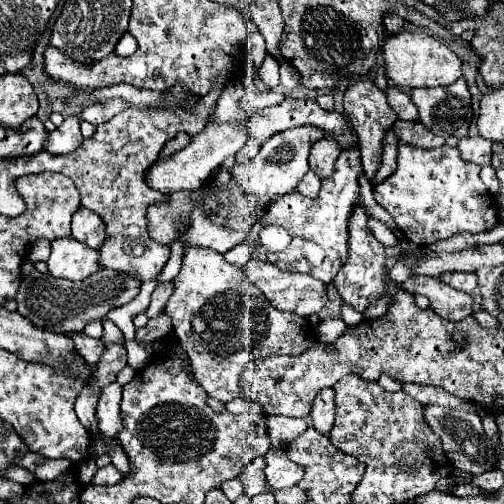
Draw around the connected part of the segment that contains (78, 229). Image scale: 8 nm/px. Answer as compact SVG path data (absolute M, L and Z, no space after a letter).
M79 207L75 211L71 229L73 229L73 237L77 241L83 241L85 245L89 245L93 249L99 249L105 239L105 225L103 225L101 217L97 217L95 213L91 213L85 207Z

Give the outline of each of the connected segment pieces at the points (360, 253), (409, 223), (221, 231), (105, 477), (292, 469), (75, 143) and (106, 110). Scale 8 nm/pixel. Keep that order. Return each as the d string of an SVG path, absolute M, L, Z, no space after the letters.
M359 205L355 207L355 215L351 215L351 223L349 227L349 257L347 263L343 263L343 267L339 269L339 273L333 279L333 285L337 289L337 293L341 295L341 299L351 305L355 311L363 313L367 309L369 303L373 303L375 299L379 299L385 293L393 293L395 287L387 285L387 271L385 271L385 247L373 237L373 233L367 229L367 213L365 209Z
M397 143L397 169L375 187L375 201L391 213L399 229L417 245L433 245L455 233L483 233L497 225L497 201L479 179L481 167L461 159L455 147L423 149Z
M193 207L193 217L191 217L191 227L185 235L185 245L197 245L197 247L207 247L219 253L225 253L233 249L237 243L247 239L245 231L235 231L225 225L215 225L211 223L201 207Z
M107 465L107 467L101 467L93 479L91 485L115 485L123 479L123 473L117 471L113 465Z
M271 449L265 455L267 467L265 467L265 481L267 481L267 491L275 493L279 489L289 489L299 483L303 477L303 467L297 463L291 463L287 453L283 449Z
M69 117L63 121L61 127L57 127L53 133L49 133L47 143L43 151L51 155L67 155L69 151L75 151L83 141L79 121L75 117Z
M91 103L91 107L85 107L85 111L83 111L83 119L93 125L101 125L101 123L109 121L111 117L113 117L111 105L105 105L105 103Z

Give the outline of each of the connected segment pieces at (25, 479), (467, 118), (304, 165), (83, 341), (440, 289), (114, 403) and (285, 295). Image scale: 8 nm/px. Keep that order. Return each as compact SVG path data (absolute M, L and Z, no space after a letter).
M13 467L11 471L7 471L7 473L5 473L5 479L17 481L17 483L21 483L21 485L35 481L33 473L29 473L29 471L27 471L27 469L23 469L23 467Z
M459 77L453 85L447 87L437 87L437 89L411 89L411 99L419 109L419 121L433 131L435 135L441 137L465 137L469 133L469 125L471 125L471 117L473 117L473 109L471 109L471 95L465 83L465 77Z
M311 125L309 127L295 127L289 131L277 133L269 141L263 143L263 147L255 159L245 161L245 163L237 161L231 169L231 177L241 187L241 191L245 195L253 197L261 209L267 209L271 203L275 203L283 195L297 191L297 183L309 171L307 153L309 153L313 141L321 139L321 135L323 135L321 129L311 127Z
M71 333L71 339L75 341L75 349L85 357L85 361L91 367L91 380L95 379L99 355L103 355L105 343L101 339L91 339L83 333Z
M415 277L417 285L413 289L413 293L421 293L425 297L429 297L431 301L431 309L437 311L441 317L449 319L449 321L461 321L467 315L471 315L473 311L473 297L463 293L463 291L455 291L453 287L447 287L445 283L441 283L435 277Z
M109 383L107 387L103 387L99 403L97 403L97 423L99 423L99 431L107 437L117 437L117 433L121 431L121 411L119 411L119 403L121 403L121 385L119 383Z
M251 259L249 267L247 267L247 279L259 287L259 291L279 309L279 311L291 311L295 315L301 317L309 317L313 313L319 313L325 303L327 303L327 291L325 285L311 277L311 275L299 275L299 273L285 273L279 267L275 267L273 263L267 261L259 261L259 259Z

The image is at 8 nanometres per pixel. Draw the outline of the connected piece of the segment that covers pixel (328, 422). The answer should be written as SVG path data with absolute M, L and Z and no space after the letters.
M325 387L323 391L319 391L319 395L313 401L313 409L311 409L313 427L319 433L329 435L333 427L333 417L335 417L335 393L331 387Z

